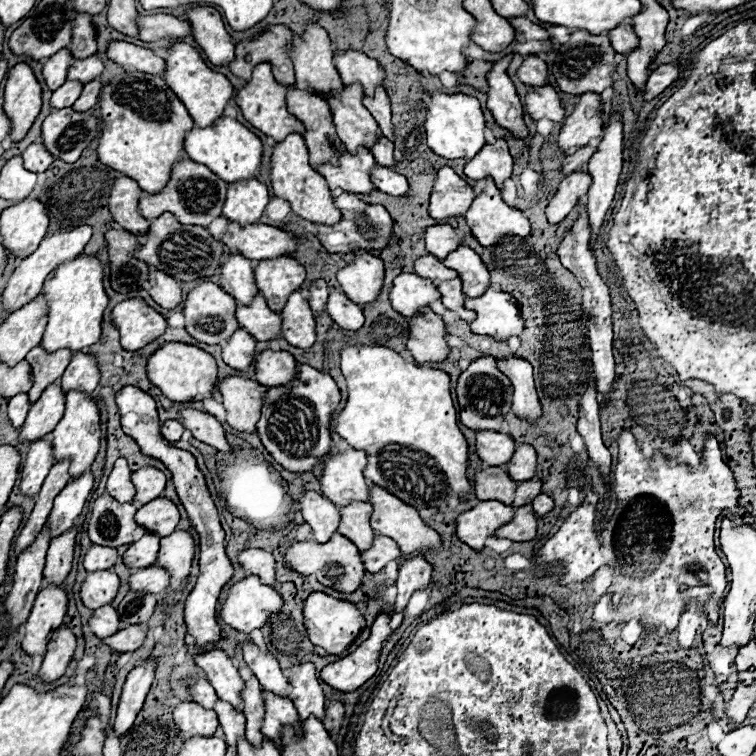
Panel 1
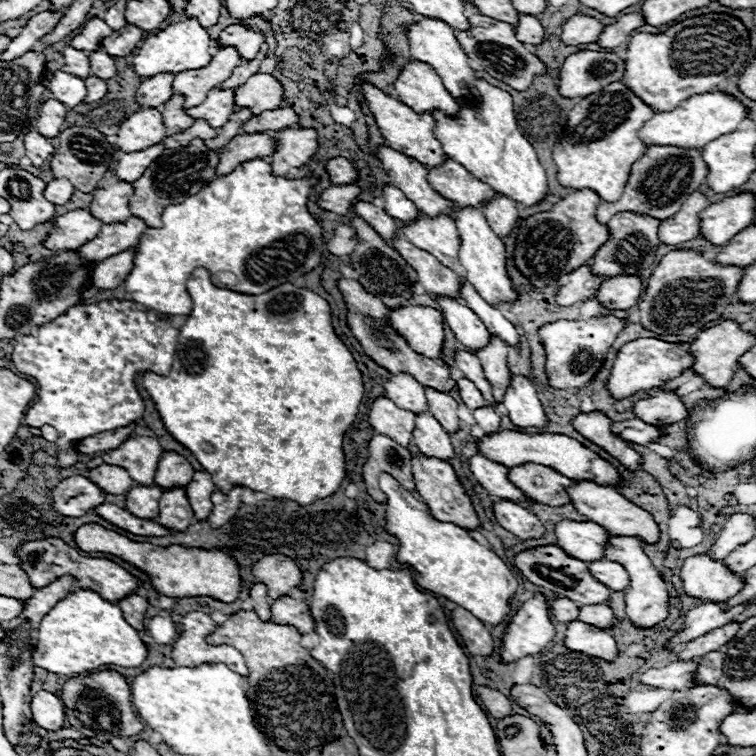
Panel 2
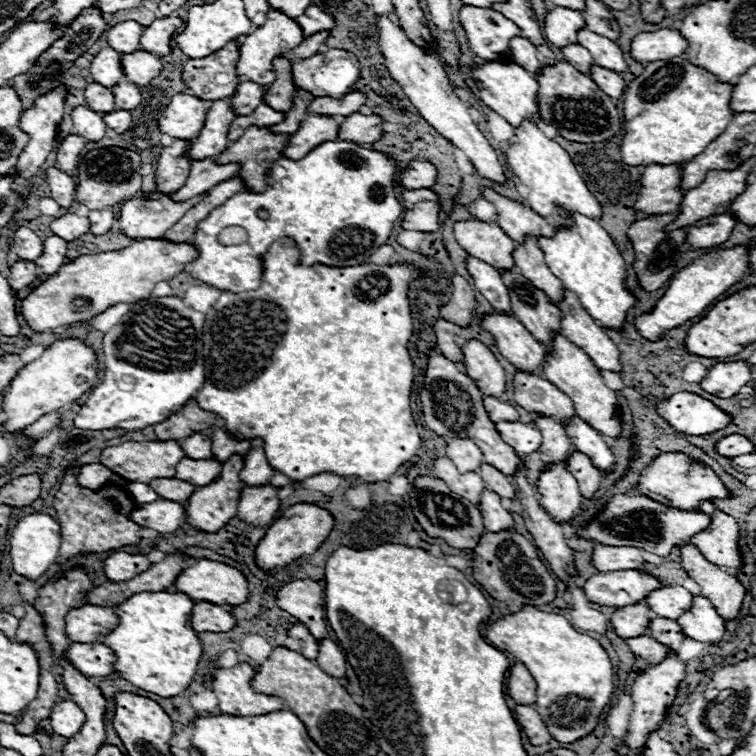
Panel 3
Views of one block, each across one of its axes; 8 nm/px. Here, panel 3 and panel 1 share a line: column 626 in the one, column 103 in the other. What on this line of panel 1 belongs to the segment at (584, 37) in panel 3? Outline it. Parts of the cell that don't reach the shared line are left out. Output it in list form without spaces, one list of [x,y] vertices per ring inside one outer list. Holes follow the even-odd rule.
[[[90,56],[84,60],[74,60],[74,64],[68,68],[68,80],[76,80],[80,84],[88,84],[94,78],[98,78],[104,70],[104,64],[98,56]]]

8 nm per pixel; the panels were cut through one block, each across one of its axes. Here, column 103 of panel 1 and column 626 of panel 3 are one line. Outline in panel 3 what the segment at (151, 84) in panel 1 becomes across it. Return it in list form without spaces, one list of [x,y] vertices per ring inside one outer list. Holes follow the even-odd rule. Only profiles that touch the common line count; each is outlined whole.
[[[682,56],[648,64],[624,92],[622,160],[634,166],[666,166],[692,160],[732,122],[736,114],[730,106],[732,90],[732,84],[720,82],[714,74]]]

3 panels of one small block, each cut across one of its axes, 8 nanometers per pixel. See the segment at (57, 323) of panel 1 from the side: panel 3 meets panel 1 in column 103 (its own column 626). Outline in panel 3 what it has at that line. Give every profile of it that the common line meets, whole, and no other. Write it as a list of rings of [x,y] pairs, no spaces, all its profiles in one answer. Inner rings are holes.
[[[576,214],[576,228],[556,230],[554,240],[538,240],[546,262],[554,276],[558,276],[566,290],[574,292],[582,306],[606,328],[622,330],[626,322],[628,310],[636,304],[636,296],[626,286],[626,262],[618,252],[616,244],[608,236],[608,232],[586,216]]]

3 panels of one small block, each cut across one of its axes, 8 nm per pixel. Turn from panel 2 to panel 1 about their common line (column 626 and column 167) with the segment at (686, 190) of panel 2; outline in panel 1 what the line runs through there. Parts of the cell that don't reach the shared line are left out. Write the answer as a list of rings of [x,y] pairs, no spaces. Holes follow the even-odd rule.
[[[182,158],[172,166],[170,180],[164,186],[164,192],[158,194],[140,194],[140,214],[146,220],[154,220],[162,212],[172,212],[180,224],[192,224],[192,226],[208,226],[212,220],[216,220],[222,214],[222,206],[226,200],[226,188],[228,184],[220,180],[210,168],[204,168],[204,164],[196,164],[188,158]]]

